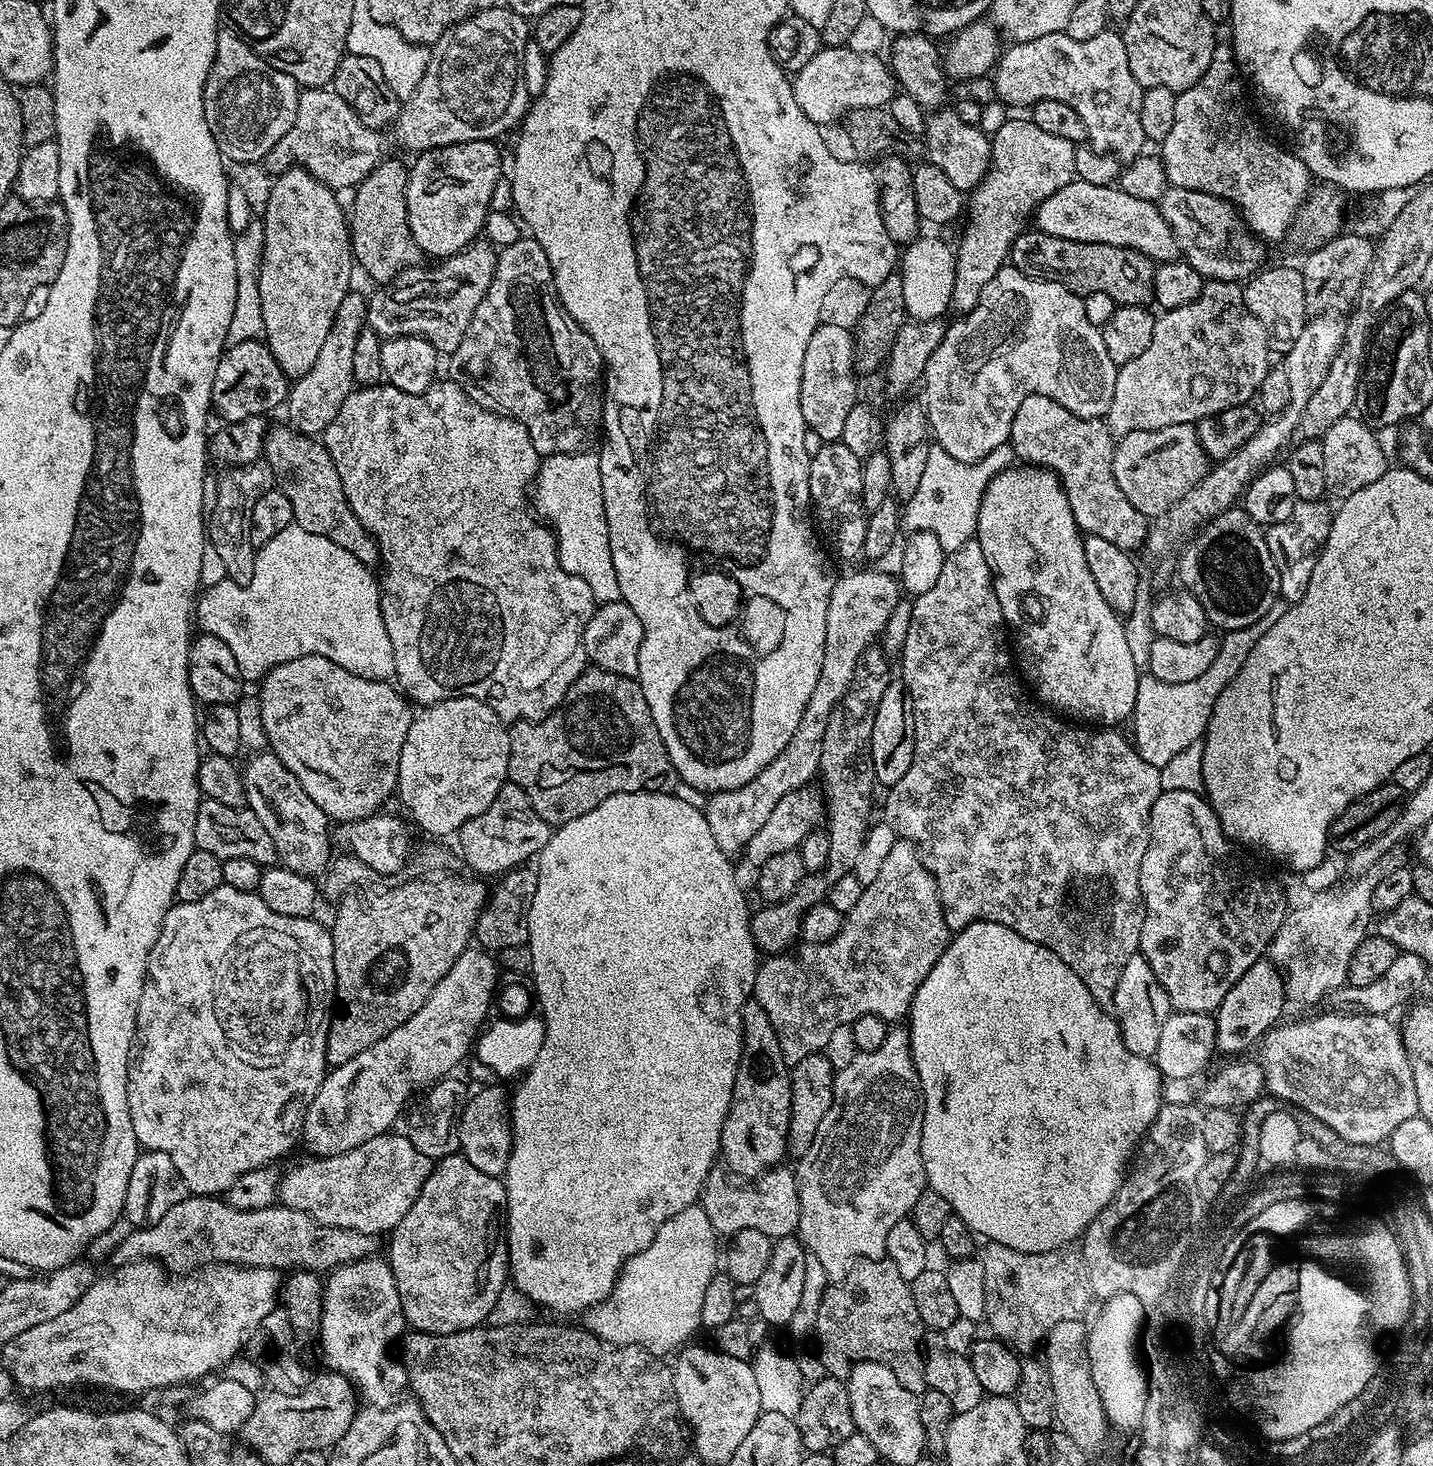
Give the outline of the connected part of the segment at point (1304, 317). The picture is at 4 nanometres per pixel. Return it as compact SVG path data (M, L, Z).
M1284 264L1278 265L1277 268L1268 267L1261 267L1259 272L1253 272L1243 281L1244 301L1250 314L1254 314L1258 322L1262 322L1271 351L1286 354L1294 346L1294 342L1298 342L1310 319L1306 310L1304 273L1299 267L1287 268Z

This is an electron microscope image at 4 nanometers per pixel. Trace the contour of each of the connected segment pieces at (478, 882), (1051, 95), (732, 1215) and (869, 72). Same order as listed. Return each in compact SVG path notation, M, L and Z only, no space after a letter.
M462 875L416 878L418 880L413 884L400 884L385 892L354 891L342 897L335 905L336 921L330 924L330 931L334 946L336 1003L332 1025L328 1027L326 1058L329 1065L350 1062L350 1058L362 1054L362 1050L372 1048L379 1040L386 1038L390 1030L398 1030L402 1022L422 1010L422 1002L430 998L436 983L469 948L476 924L480 921L480 913L490 899L490 891L483 884L483 879L467 880Z
M1105 30L1098 38L1086 38L1086 42L1074 42L1064 32L1042 34L1030 42L1013 43L1005 47L996 62L994 79L996 95L1005 105L1025 104L1031 106L1039 100L1057 100L1074 106L1074 111L1086 122L1087 143L1098 152L1113 153L1120 162L1131 162L1145 151L1146 139L1143 134L1141 107L1145 89L1134 78L1130 61L1126 58L1124 37L1119 31Z
M777 1166L751 1182L731 1184L719 1174L709 1176L699 1203L703 1205L713 1230L721 1237L731 1238L742 1230L760 1230L771 1238L791 1236L800 1226L800 1199L796 1177L784 1166Z
M848 45L823 47L793 77L792 89L799 108L811 121L821 126L839 121L856 108L887 107L896 93L895 76L887 61L877 54L856 52Z

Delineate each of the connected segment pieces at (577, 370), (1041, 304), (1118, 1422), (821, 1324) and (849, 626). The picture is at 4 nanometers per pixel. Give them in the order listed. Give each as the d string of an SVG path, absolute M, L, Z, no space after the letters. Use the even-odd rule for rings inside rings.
M521 238L512 245L504 246L502 252L503 255L499 257L496 269L492 275L490 290L486 290L478 310L474 310L474 318L470 322L462 342L458 342L456 349L450 353L449 360L452 361L448 364L449 373L447 372L447 375L452 383L461 385L465 389L473 390L472 388L477 388L481 392L479 395L481 397L489 396L493 400L491 403L501 413L511 416L519 424L526 426L526 430L530 434L530 442L534 442L534 450L538 450L541 457L553 456L554 454L587 452L601 439L604 426L604 381L606 379L604 359L600 357L600 351L594 342L594 338L590 338L590 334L586 334L586 330L582 330L582 326L578 326L578 322L574 322L574 318L568 316L568 311L560 303L560 297L556 294L556 281L552 278L550 258L546 258L546 250L542 250L539 242L531 238Z
M1005 266L998 270L990 282L986 283L981 297L978 298L978 304L968 313L956 318L953 324L951 322L947 325L941 344L934 350L934 354L930 355L930 360L924 370L922 407L927 412L928 426L931 428L931 435L939 448L946 450L946 454L950 454L950 458L958 458L958 462L973 464L976 460L986 458L986 454L990 454L990 450L998 450L998 446L1009 443L1014 414L1018 414L1018 406L1022 406L1022 398L1026 398L1030 394L1042 394L1054 398L1063 408L1087 420L1107 417L1110 402L1114 398L1114 382L1117 371L1117 364L1112 361L1110 354L1106 354L1104 333L1087 320L1084 301L1081 297L1075 296L1073 292L1066 290L1066 286L1062 286L1058 282L1035 280L1022 274L1014 266Z
M1118 1294L1103 1301L1100 1317L1096 1325L1091 1325L1088 1334L1088 1361L1094 1378L1094 1386L1098 1386L1098 1398L1102 1398L1104 1409L1108 1415L1109 1425L1116 1428L1139 1429L1143 1422L1147 1400L1150 1397L1149 1377L1145 1369L1136 1361L1136 1340L1132 1332L1136 1332L1146 1324L1144 1308L1134 1294ZM1136 1396L1136 1404L1128 1404Z
M881 1258L879 1260L858 1260L855 1261L843 1273L842 1278L837 1279L830 1287L824 1292L822 1298L822 1306L818 1308L818 1322L816 1323L816 1330L814 1333L814 1340L820 1343L820 1353L818 1353L818 1359L822 1367L824 1367L825 1373L829 1376L835 1376L837 1378L847 1377L848 1372L851 1370L852 1365L856 1361L860 1360L873 1360L874 1362L882 1363L889 1367L894 1372L894 1377L898 1378L902 1386L906 1390L910 1390L915 1394L920 1394L928 1388L928 1383L924 1377L924 1356L922 1355L922 1348L920 1352L920 1339L926 1335L926 1329L922 1318L918 1318L918 1306L914 1306L914 1298L912 1297L912 1285L909 1281L902 1278L902 1274L898 1274L898 1266L894 1266L894 1262L887 1258Z
M877 570L852 572L837 579L830 594L830 610L826 610L826 646L822 654L822 670L818 674L818 682L814 682L814 694L810 694L810 702L806 702L806 710L802 710L802 722L798 722L794 738L790 738L790 742L786 742L786 750L782 750L782 754L778 754L778 758L774 758L774 762L770 762L762 774L750 778L746 786L711 793L707 797L708 805L703 805L702 811L710 826L710 834L714 834L714 842L718 842L718 846L730 858L736 858L739 852L741 855L747 849L750 838L758 834L766 818L770 818L774 806L778 806L786 794L807 789L811 785L808 783L817 779L830 714L834 714L838 702L846 694L862 654L877 643L876 635L895 614L900 594L902 588L897 577Z

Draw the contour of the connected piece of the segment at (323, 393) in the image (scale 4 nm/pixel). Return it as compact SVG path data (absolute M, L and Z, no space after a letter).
M356 290L349 291L346 298L342 298L342 306L338 306L334 326L330 326L330 334L326 334L326 343L318 358L306 374L295 377L294 383L288 389L287 423L301 434L319 437L328 431L330 422L342 410L342 402L354 390L352 367L354 366L354 348L358 336L366 327L366 300L359 296Z

